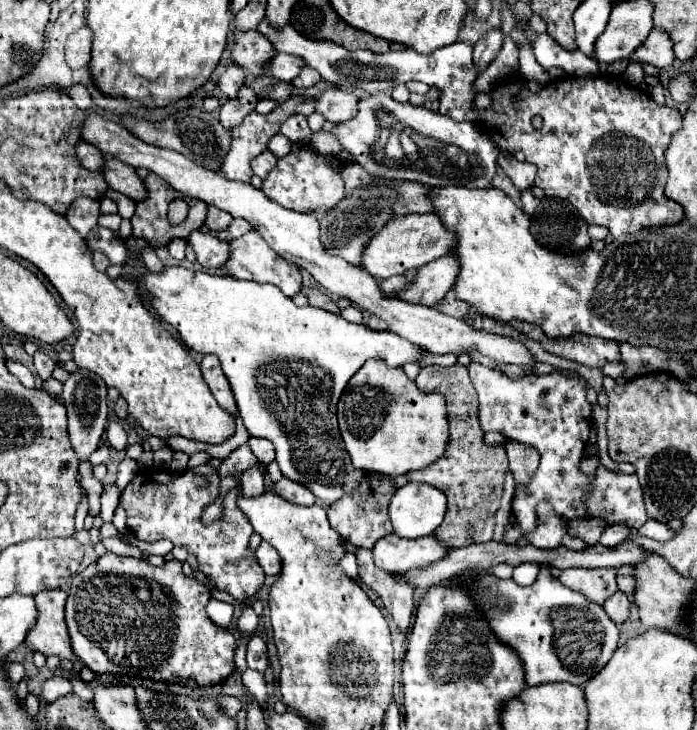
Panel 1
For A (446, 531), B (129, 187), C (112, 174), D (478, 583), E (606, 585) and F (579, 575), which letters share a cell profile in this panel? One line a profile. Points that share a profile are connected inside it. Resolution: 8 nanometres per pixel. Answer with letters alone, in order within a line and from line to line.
A
B C
D
E F

